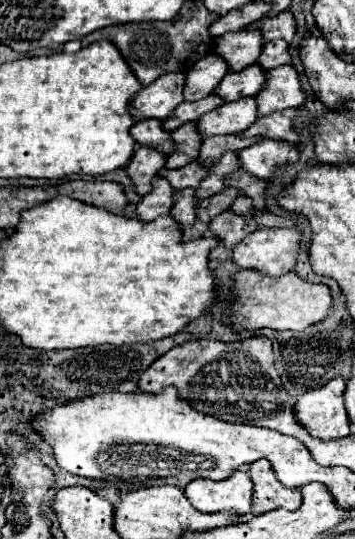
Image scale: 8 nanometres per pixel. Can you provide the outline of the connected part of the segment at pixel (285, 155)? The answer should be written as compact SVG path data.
M265 138L245 150L239 150L237 158L245 172L265 180L271 176L275 168L295 162L299 158L299 150L289 142L277 142L277 140Z

